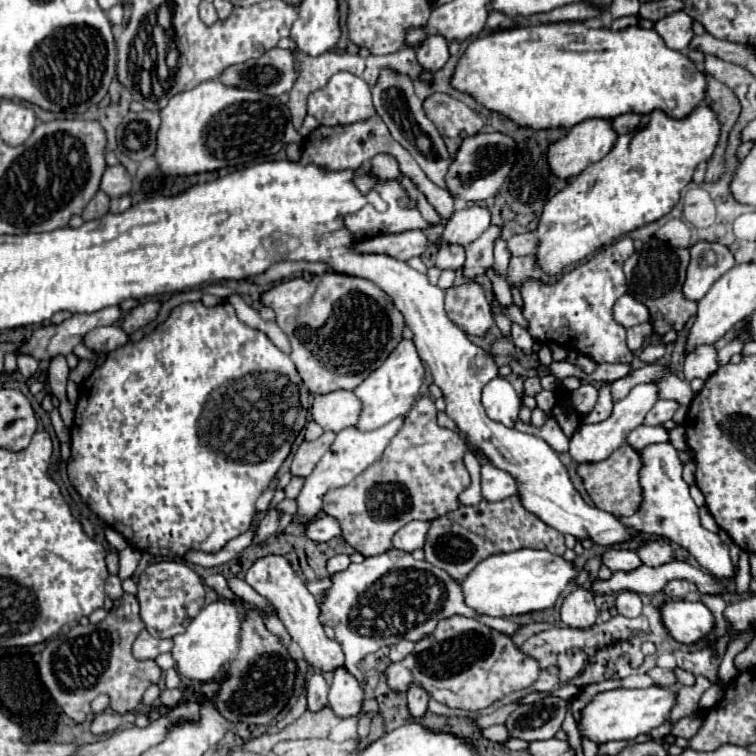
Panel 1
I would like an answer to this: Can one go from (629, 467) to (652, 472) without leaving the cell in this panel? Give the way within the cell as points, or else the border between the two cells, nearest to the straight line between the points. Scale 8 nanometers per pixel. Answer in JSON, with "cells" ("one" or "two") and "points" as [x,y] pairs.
{"cells":"two","points":[[617,517],[634,515],[643,504],[643,487],[640,483],[639,473],[643,469],[644,463],[641,459],[640,450]]}

